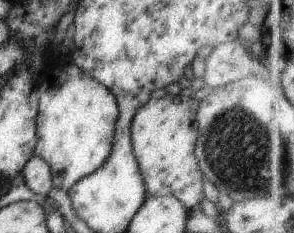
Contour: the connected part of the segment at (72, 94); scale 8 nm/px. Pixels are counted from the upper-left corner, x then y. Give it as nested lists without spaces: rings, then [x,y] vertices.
[[[62,52],[52,55],[45,61],[44,74],[42,75],[37,91],[39,92],[38,116],[36,120],[38,142],[36,144],[35,154],[41,156],[41,158],[50,165],[54,179],[53,186],[60,188],[60,190],[68,191],[68,188],[70,188],[72,184],[76,184],[80,178],[84,178],[84,176],[92,174],[94,170],[98,170],[100,166],[104,166],[104,162],[108,160],[108,156],[110,156],[110,152],[112,152],[112,144],[114,144],[114,132],[116,132],[116,122],[119,117],[119,106],[116,97],[104,84],[100,84],[96,78],[90,78],[84,70],[80,70],[80,68],[76,66],[76,63],[73,62],[70,56]]]

